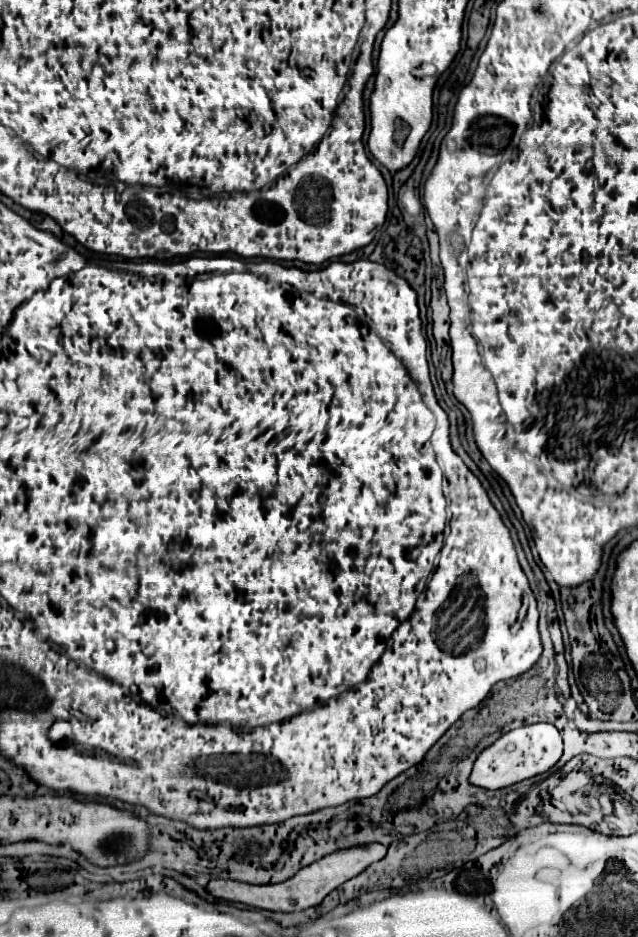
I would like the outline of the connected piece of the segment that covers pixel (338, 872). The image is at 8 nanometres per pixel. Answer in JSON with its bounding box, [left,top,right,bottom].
[207,843,387,911]

